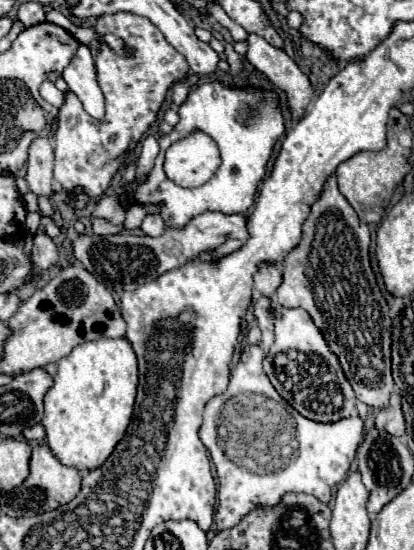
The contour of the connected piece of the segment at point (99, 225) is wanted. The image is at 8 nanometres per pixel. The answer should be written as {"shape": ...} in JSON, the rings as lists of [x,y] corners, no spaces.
{"shape":[[[94,218],[94,220],[92,220],[92,228],[94,228],[96,234],[118,234],[118,232],[124,230],[122,224],[116,226],[116,224],[112,224],[112,222],[104,220],[104,218]]]}

